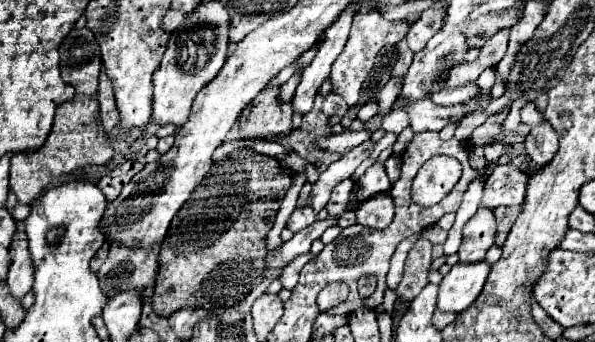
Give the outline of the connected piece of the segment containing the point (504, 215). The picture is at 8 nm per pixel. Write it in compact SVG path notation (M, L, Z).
M498 207L498 209L494 209L496 225L498 225L498 231L496 231L496 245L498 247L504 245L506 235L508 235L512 223L516 221L518 213L520 213L520 207Z

